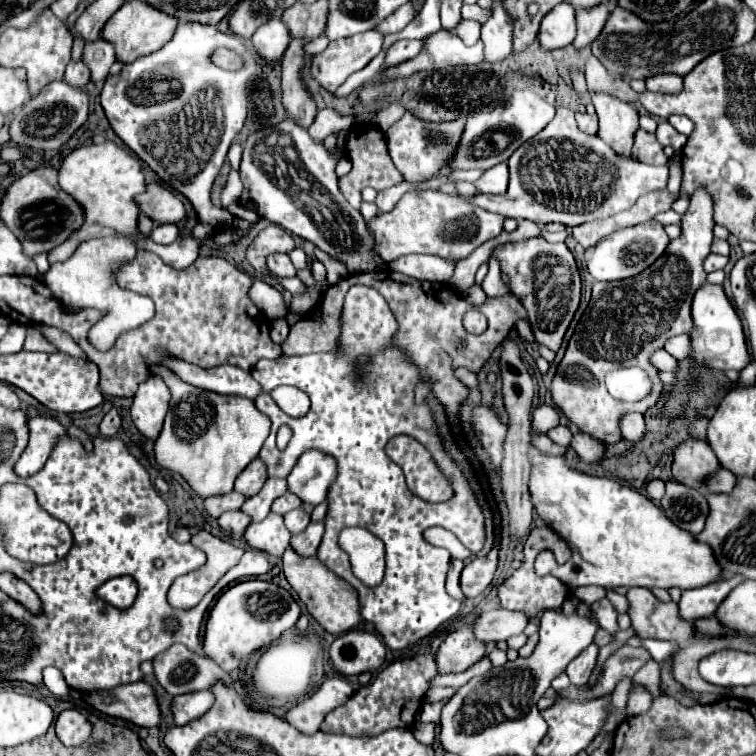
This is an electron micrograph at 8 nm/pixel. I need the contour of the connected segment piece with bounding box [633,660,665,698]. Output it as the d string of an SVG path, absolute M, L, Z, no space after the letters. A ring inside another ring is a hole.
M649 660L649 662L633 676L633 684L643 686L653 698L665 696L665 692L663 692L663 688L661 688L661 672L659 672L659 666L657 666L655 660Z

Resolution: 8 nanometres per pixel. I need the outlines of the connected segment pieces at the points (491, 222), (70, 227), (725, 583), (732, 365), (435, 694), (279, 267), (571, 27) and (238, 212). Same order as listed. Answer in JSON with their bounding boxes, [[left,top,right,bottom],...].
[[367,190,503,262],[1,168,83,258],[679,576,743,622],[691,282,749,371],[425,688,455,702],[267,254,295,276],[537,4,575,52],[227,202,260,222]]

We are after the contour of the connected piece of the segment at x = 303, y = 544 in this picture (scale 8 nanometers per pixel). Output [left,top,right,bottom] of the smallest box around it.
[291,522,323,558]

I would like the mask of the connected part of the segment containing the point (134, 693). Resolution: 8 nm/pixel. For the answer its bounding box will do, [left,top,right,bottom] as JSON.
[85,682,161,728]

